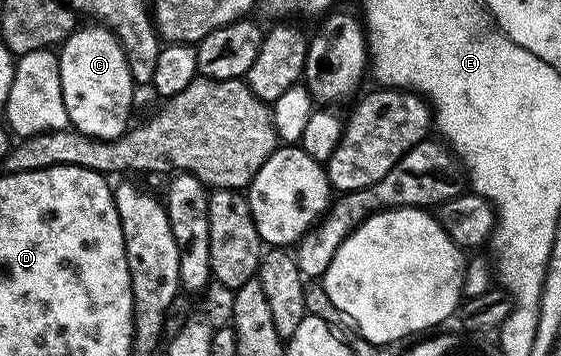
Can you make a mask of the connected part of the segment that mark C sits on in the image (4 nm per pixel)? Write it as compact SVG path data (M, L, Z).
M80 26L58 48L65 112L74 130L94 139L122 140L129 131L127 122L131 119L131 102L135 99L137 86L130 75L129 61L118 37L107 26L94 26Z

